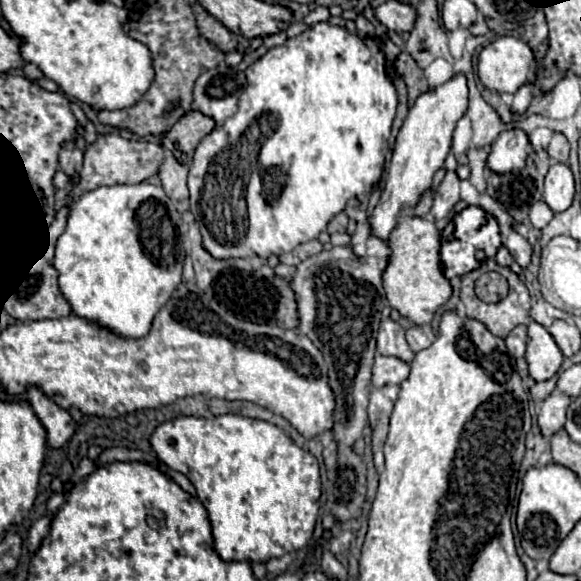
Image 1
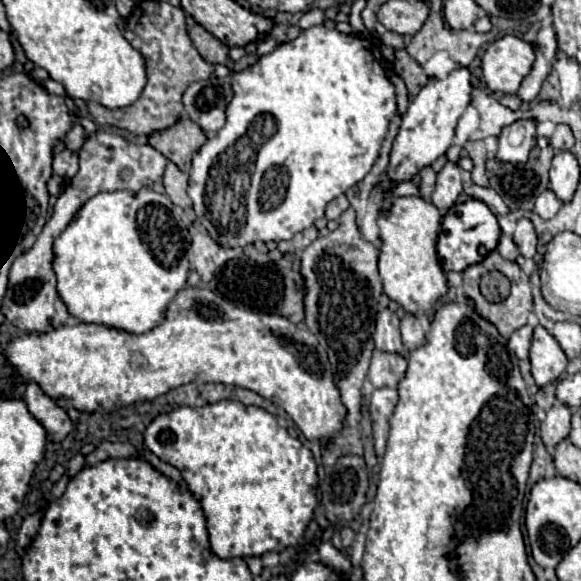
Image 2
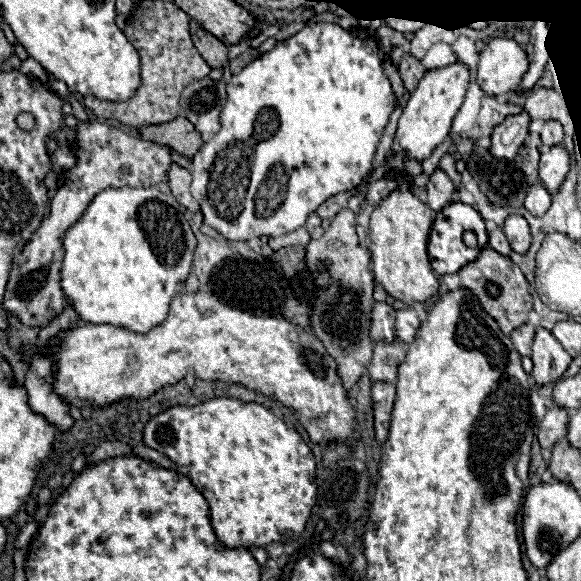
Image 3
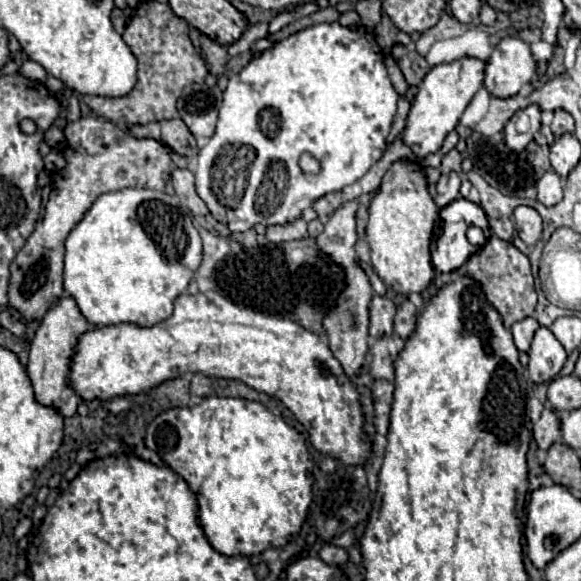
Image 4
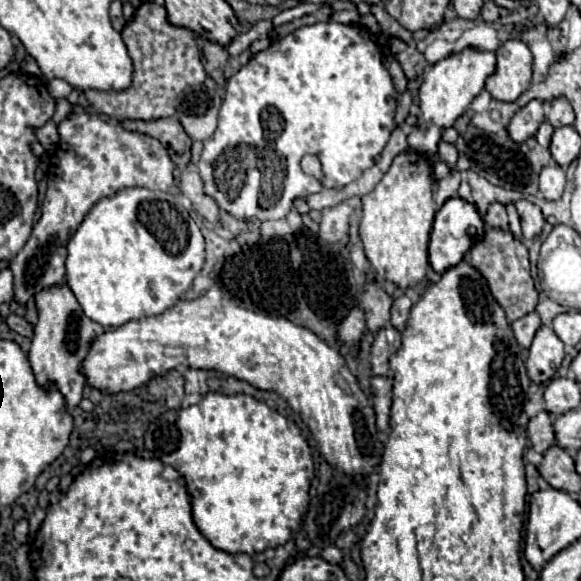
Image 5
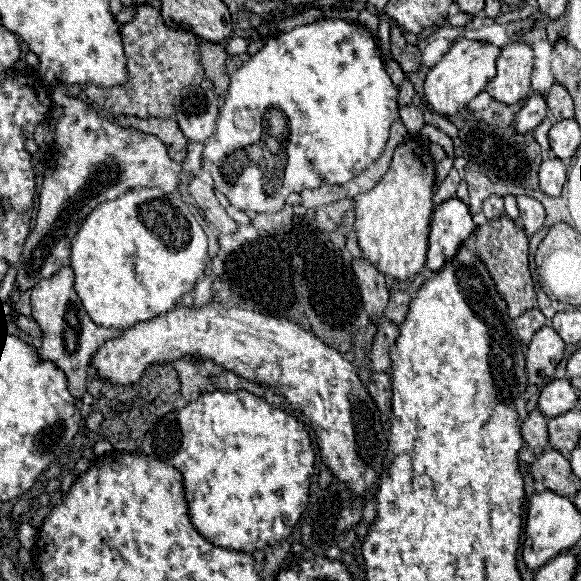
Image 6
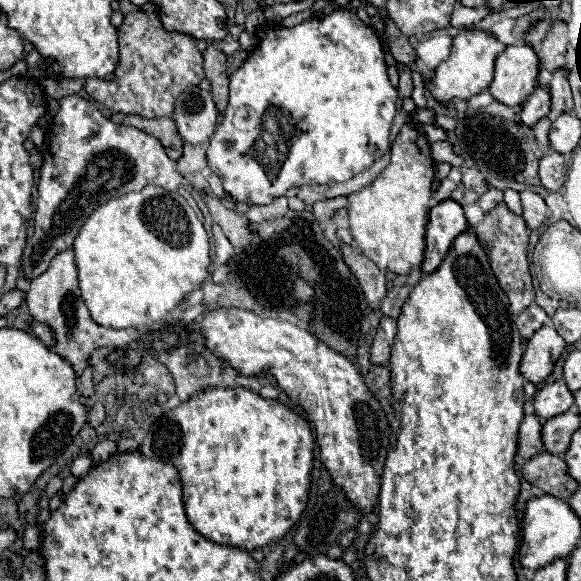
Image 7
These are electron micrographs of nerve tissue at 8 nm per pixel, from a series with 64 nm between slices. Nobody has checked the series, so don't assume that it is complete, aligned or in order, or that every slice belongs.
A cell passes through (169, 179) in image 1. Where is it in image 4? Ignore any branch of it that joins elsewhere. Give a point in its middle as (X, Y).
(184, 183)

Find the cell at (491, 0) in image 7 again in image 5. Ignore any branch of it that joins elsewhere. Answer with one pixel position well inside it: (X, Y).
(491, 12)

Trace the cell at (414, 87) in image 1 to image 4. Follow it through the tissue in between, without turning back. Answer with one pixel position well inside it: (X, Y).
(413, 67)

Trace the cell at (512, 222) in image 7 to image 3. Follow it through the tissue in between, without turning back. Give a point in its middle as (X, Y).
(509, 311)

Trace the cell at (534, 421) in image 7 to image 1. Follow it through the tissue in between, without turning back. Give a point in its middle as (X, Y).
(552, 415)

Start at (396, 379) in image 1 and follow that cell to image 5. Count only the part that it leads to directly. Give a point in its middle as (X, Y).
(388, 339)

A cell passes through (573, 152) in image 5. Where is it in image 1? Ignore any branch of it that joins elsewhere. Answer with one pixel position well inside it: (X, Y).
(559, 185)

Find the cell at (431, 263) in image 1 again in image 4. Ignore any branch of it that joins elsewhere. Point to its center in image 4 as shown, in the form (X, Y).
(401, 220)

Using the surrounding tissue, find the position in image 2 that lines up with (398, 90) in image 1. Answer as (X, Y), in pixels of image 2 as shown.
(395, 90)

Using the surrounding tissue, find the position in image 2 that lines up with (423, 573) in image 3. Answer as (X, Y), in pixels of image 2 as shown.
(424, 573)

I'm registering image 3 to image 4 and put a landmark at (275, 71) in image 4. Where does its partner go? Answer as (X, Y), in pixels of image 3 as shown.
(276, 70)

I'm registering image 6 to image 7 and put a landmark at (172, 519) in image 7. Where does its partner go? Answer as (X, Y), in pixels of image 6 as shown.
(172, 519)

